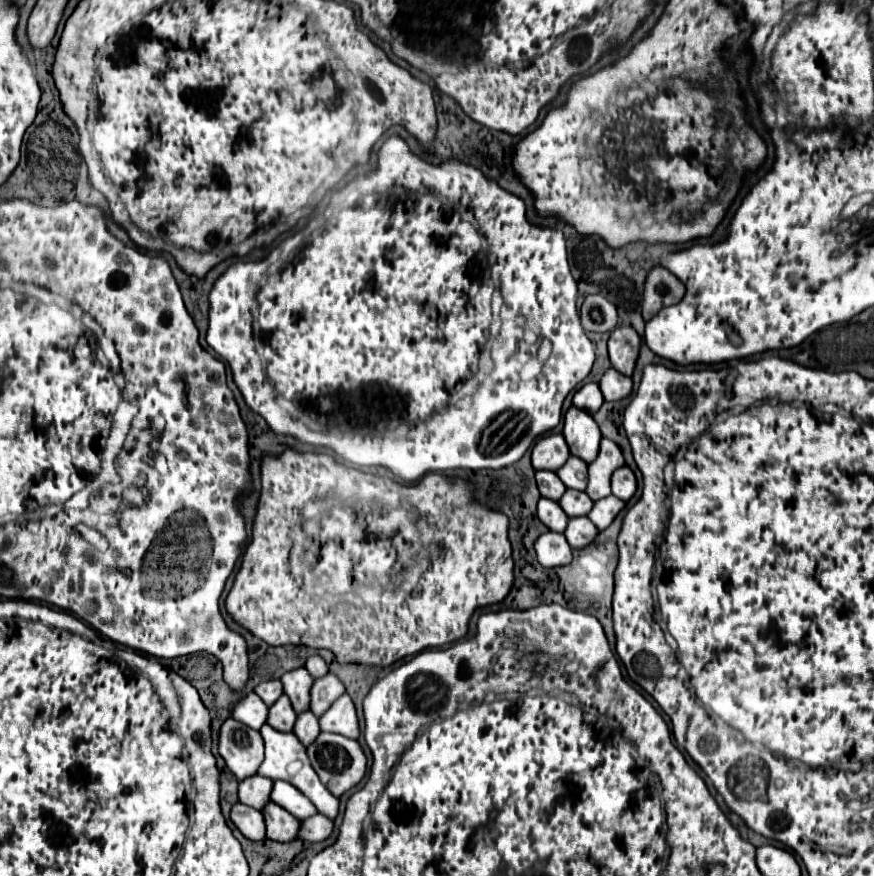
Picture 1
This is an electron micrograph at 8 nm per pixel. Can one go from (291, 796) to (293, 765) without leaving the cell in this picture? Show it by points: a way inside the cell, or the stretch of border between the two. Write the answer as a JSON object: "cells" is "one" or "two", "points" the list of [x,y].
{"cells":"two","points":[[273,780],[287,781],[294,785],[296,789],[299,789],[310,799],[317,812]]}

